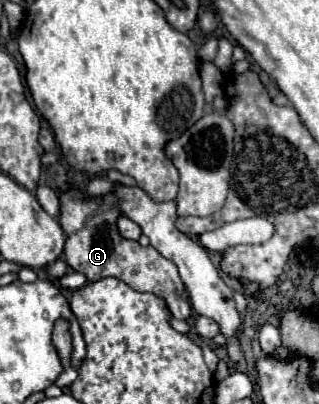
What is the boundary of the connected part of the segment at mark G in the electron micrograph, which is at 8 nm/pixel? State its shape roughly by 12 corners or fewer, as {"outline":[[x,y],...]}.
{"outline":[[115,195],[61,197],[65,261],[89,281],[115,277],[161,297],[173,317],[191,305],[155,247],[123,239]]}

